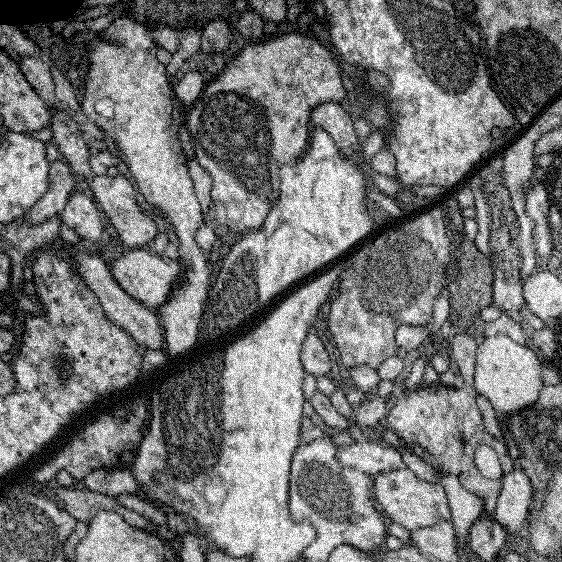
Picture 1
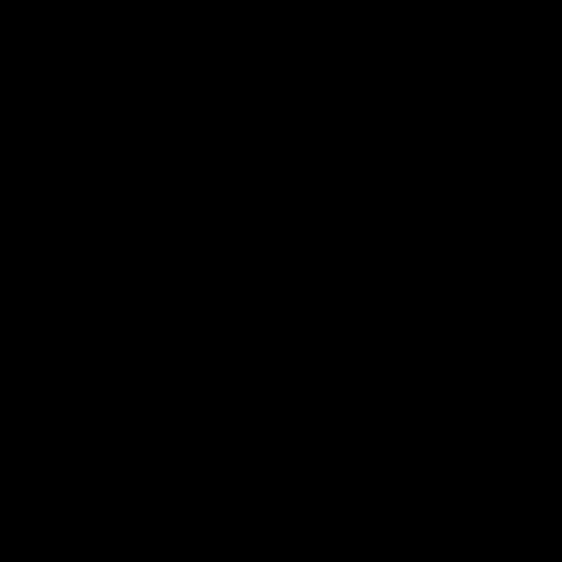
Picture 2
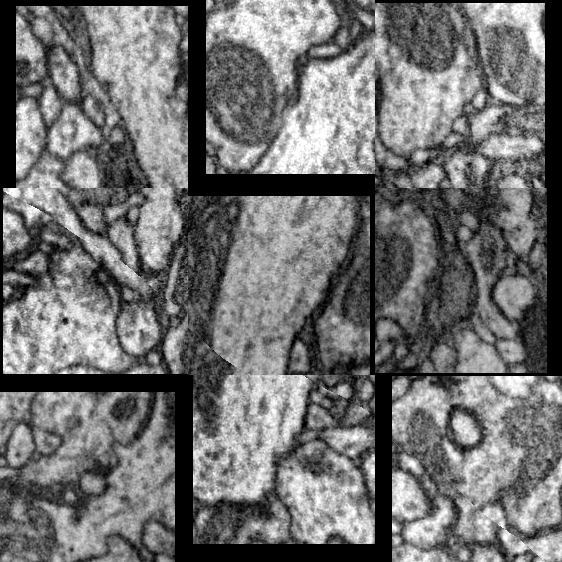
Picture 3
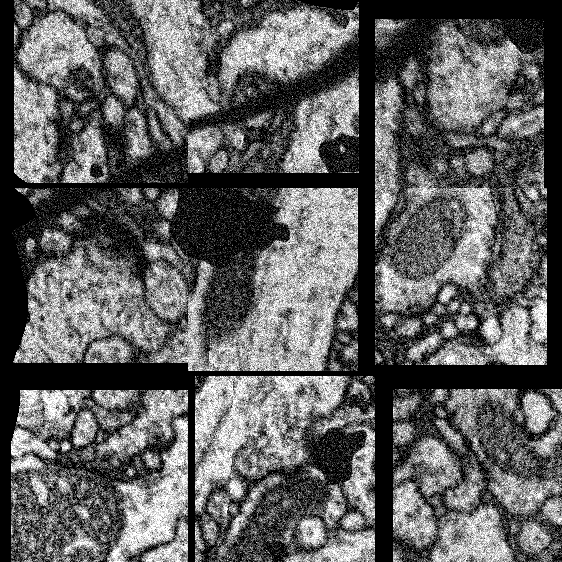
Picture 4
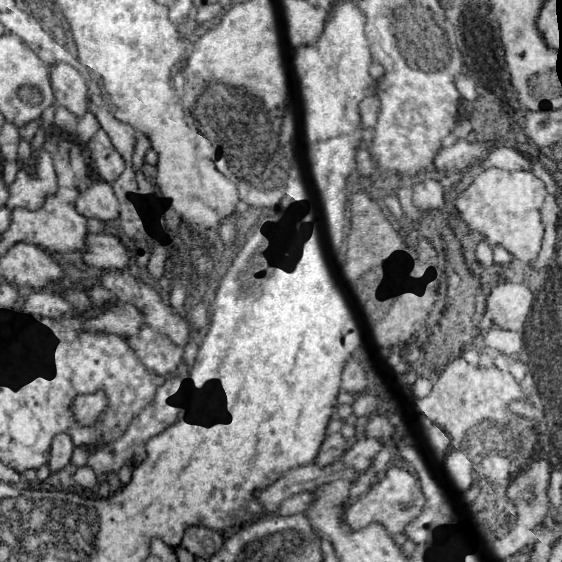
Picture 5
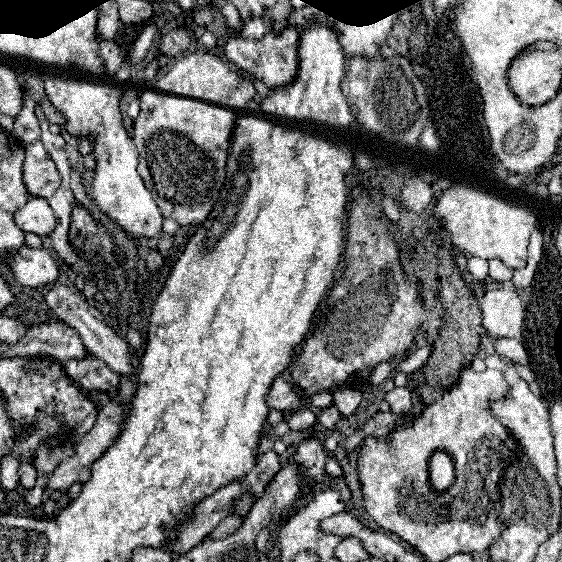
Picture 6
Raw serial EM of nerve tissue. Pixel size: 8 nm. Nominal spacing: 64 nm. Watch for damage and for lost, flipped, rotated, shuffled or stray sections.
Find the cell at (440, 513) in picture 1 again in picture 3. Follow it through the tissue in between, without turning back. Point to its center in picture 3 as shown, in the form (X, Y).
(399, 495)

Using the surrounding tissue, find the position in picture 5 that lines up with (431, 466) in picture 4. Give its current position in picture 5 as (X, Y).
(405, 500)

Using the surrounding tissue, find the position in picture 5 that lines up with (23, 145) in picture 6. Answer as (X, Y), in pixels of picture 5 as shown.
(85, 136)

